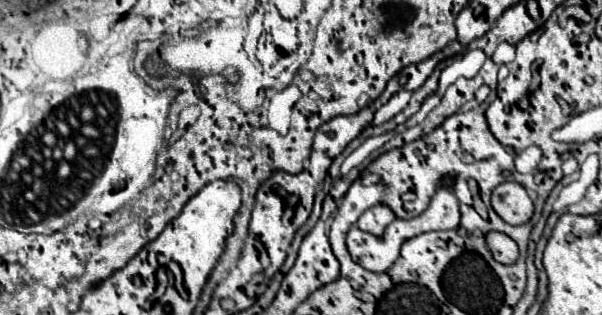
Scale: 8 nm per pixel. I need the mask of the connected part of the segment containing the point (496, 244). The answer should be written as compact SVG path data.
M489 232L485 236L487 240L487 246L489 246L489 252L493 254L493 258L501 264L513 264L517 262L519 258L519 248L517 248L517 242L511 240L507 234L501 234L501 232Z

